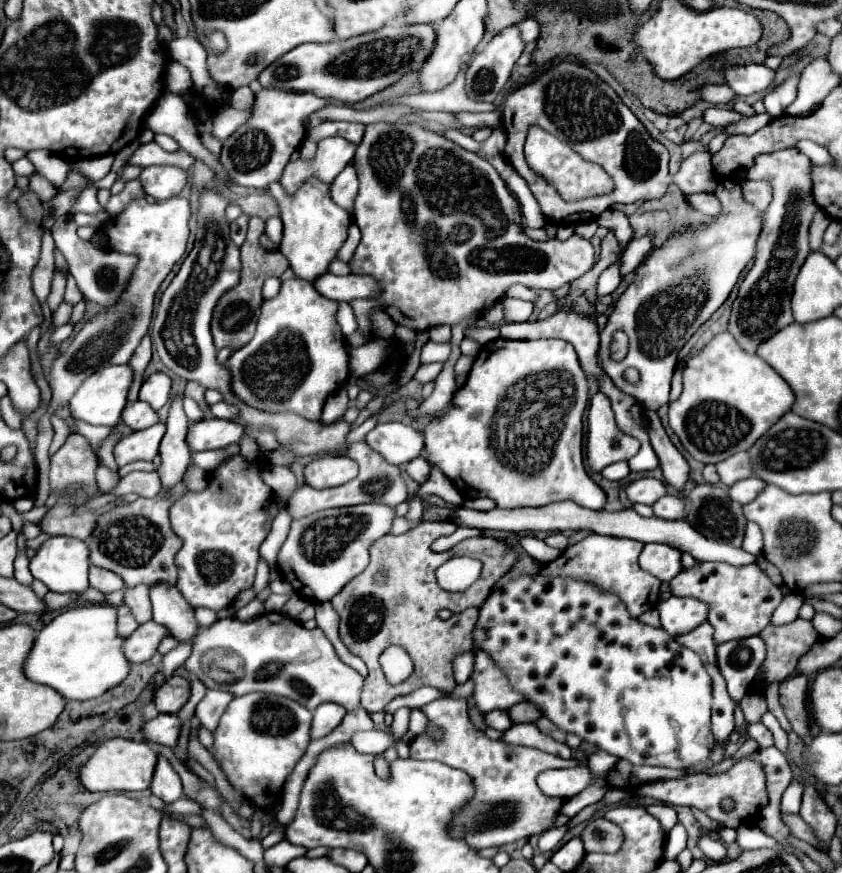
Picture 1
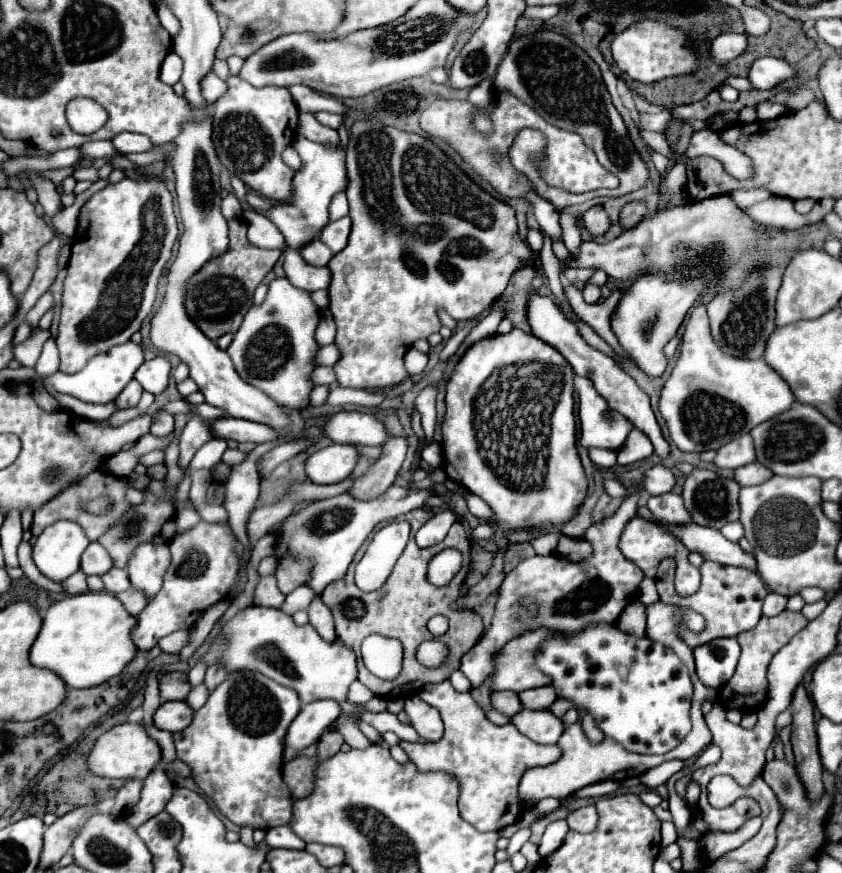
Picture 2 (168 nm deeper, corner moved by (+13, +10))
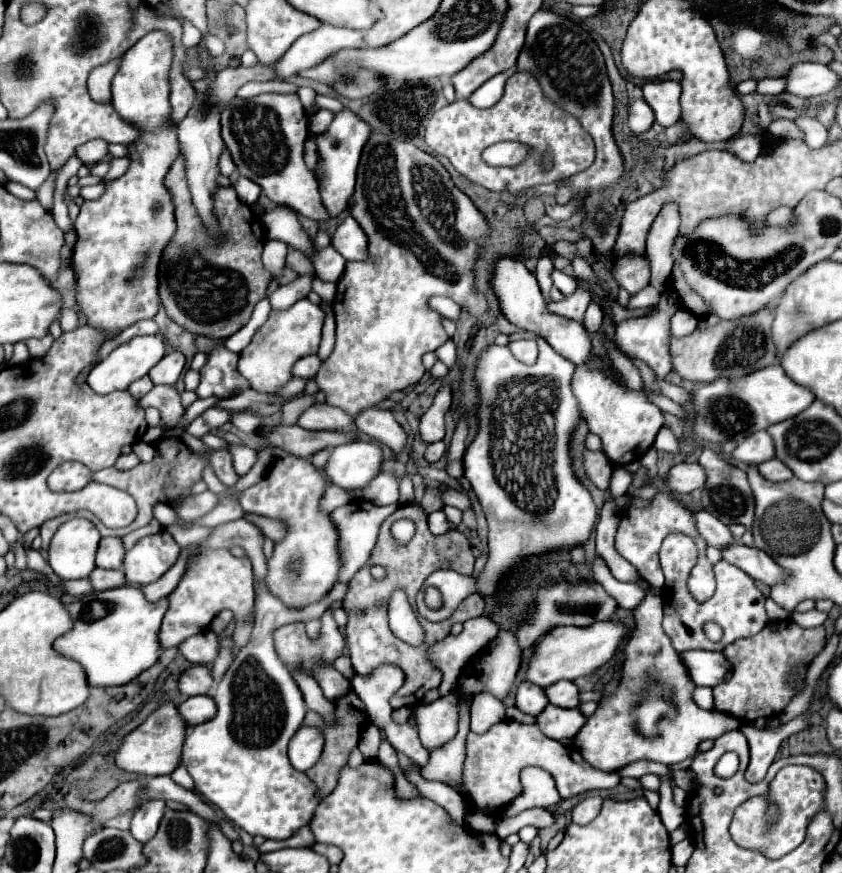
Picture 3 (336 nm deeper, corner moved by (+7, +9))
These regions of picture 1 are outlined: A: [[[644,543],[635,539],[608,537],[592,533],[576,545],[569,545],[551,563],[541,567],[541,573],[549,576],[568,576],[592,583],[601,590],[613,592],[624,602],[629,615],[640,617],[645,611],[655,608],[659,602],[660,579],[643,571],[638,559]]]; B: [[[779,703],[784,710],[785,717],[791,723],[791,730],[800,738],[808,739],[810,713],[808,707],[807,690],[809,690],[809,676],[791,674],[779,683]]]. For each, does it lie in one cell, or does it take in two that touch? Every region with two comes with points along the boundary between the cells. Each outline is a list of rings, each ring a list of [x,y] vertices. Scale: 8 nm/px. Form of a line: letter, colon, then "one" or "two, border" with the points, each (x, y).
A: one
B: one

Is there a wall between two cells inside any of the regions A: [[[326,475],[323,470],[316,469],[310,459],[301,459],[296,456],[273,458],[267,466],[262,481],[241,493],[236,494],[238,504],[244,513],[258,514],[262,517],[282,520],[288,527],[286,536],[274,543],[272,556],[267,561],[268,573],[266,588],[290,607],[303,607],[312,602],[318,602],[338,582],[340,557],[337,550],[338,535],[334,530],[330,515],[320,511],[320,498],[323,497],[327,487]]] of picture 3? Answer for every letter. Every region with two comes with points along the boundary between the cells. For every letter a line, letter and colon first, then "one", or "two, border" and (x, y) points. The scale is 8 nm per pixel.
A: one

